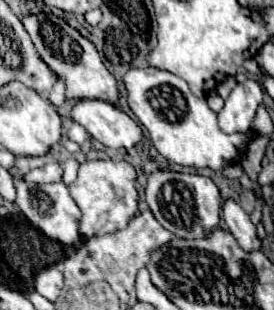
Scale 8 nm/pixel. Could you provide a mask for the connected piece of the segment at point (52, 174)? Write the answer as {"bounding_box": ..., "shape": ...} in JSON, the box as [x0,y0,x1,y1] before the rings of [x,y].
{"bounding_box":[26,161,62,183],"shape":[[[50,161],[50,163],[46,163],[40,169],[32,169],[26,175],[26,179],[34,181],[34,183],[54,183],[54,181],[60,181],[62,179],[62,165],[58,161]]]}

